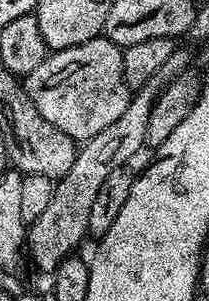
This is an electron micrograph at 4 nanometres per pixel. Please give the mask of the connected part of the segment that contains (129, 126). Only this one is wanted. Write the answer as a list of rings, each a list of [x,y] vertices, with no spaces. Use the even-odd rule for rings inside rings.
[[[183,48],[175,49],[169,56],[169,60],[165,60],[165,64],[161,64],[161,68],[157,68],[157,72],[153,72],[153,76],[149,76],[149,80],[145,80],[132,93],[129,104],[125,112],[121,112],[120,118],[113,120],[109,128],[97,132],[97,136],[93,136],[76,149],[75,159],[70,165],[69,172],[55,182],[55,191],[45,212],[41,212],[41,216],[37,216],[37,220],[27,227],[25,250],[30,261],[31,258],[35,261],[37,269],[53,272],[61,260],[65,260],[78,251],[75,249],[82,244],[83,237],[88,237],[89,211],[97,201],[97,192],[101,192],[101,184],[105,184],[105,179],[113,173],[113,168],[127,166],[130,158],[137,157],[139,149],[147,146],[145,128],[149,128],[149,112],[157,96],[178,74],[188,73],[190,66],[187,65],[190,62],[189,51]]]

